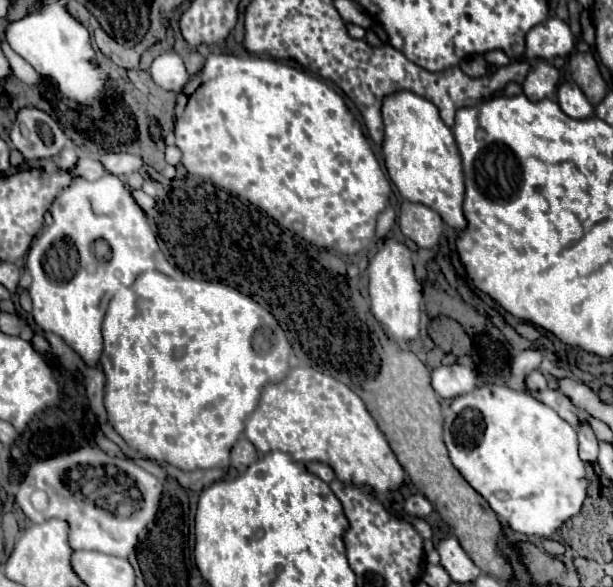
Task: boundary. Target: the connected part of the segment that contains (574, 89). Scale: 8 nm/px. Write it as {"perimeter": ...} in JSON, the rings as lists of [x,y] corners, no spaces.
{"perimeter":[[[563,83],[557,93],[557,101],[561,109],[573,119],[589,119],[593,117],[593,107],[585,99],[583,91],[575,83]]]}

